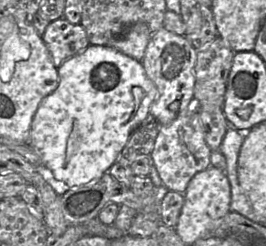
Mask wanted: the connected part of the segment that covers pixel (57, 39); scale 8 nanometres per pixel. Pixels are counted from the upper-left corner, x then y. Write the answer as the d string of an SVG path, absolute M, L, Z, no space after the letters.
M64 17L50 22L42 35L56 68L83 52L90 42L81 24L72 24Z

